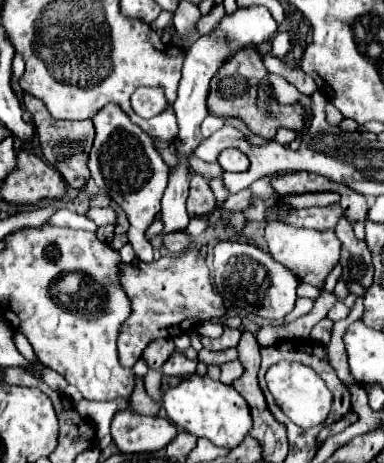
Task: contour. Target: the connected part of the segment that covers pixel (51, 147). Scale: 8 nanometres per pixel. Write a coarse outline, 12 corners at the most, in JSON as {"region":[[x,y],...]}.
{"region":[[24,95],[44,159],[72,189],[90,179],[86,167],[92,121],[62,121],[44,101]]}

